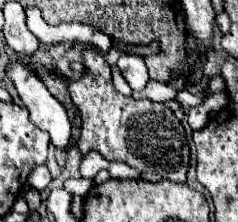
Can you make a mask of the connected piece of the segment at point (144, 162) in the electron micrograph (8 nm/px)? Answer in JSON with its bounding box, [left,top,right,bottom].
[69,49,189,183]

